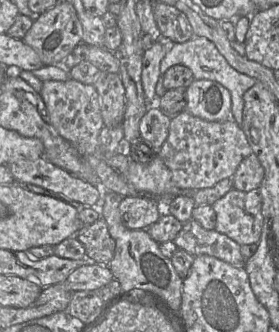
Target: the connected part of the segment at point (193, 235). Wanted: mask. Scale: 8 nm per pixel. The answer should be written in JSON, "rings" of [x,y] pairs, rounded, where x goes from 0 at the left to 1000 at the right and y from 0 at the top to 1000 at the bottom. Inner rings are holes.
{"rings":[[[695,660],[656,672],[620,729],[695,774],[735,765],[849,804],[875,804],[878,795],[864,738],[806,705],[728,687]]]}

